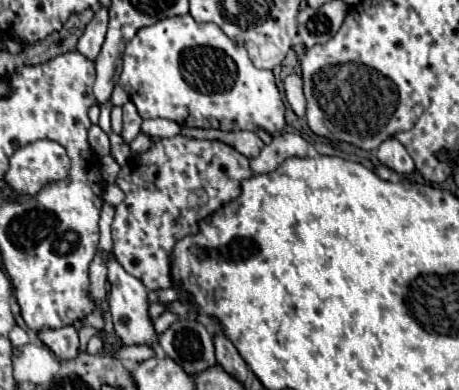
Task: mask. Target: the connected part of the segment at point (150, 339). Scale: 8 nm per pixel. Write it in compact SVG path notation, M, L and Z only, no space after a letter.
M103 252L103 260L105 266L109 270L107 280L111 284L111 292L109 292L109 308L113 314L113 322L115 322L115 332L117 336L129 346L129 344L157 344L157 334L153 330L151 318L147 316L147 290L143 286L143 282L139 282L135 276L127 274L123 270L123 266L119 266L117 258L113 252Z

